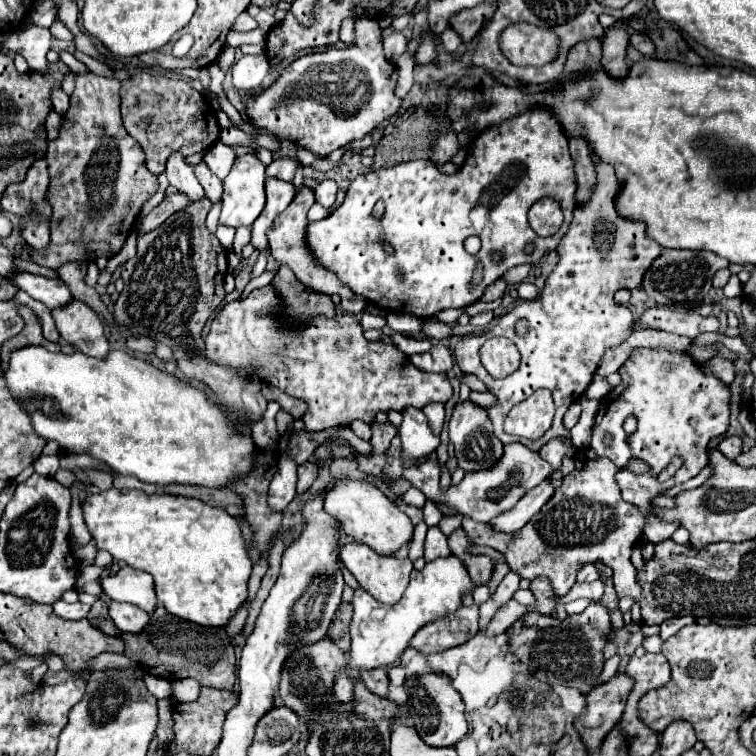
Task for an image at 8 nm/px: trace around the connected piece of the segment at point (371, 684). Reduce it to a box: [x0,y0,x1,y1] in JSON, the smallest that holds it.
[363,668,389,696]

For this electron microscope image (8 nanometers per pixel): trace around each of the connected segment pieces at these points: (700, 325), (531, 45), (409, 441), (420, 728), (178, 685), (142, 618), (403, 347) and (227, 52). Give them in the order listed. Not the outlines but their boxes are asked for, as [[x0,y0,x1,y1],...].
[[641,306,719,338],[499,22,559,66],[399,408,441,458],[405,674,467,746],[173,678,201,702],[109,602,149,634],[389,332,433,356],[217,46,235,72]]

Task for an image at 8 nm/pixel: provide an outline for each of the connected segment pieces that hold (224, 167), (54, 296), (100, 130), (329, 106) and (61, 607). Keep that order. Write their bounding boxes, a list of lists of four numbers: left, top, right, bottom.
[[203,142,235,178],[9,272,73,310],[27,72,159,270],[241,18,401,158],[53,600,91,620]]

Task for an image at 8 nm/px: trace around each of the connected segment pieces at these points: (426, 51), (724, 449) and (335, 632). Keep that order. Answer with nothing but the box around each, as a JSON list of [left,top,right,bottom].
[[415,32,437,62],[719,436,743,460],[329,602,353,652]]

